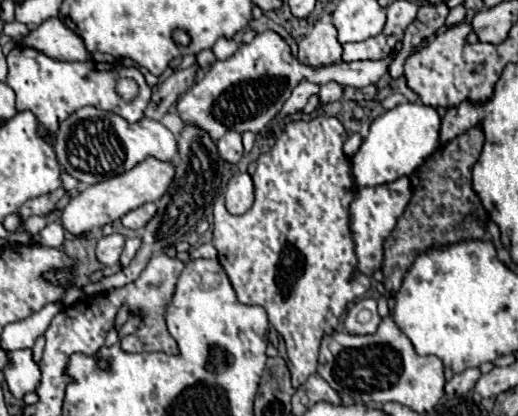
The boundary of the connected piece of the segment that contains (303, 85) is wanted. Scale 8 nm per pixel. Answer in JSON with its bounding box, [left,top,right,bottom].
[280,80,320,116]

